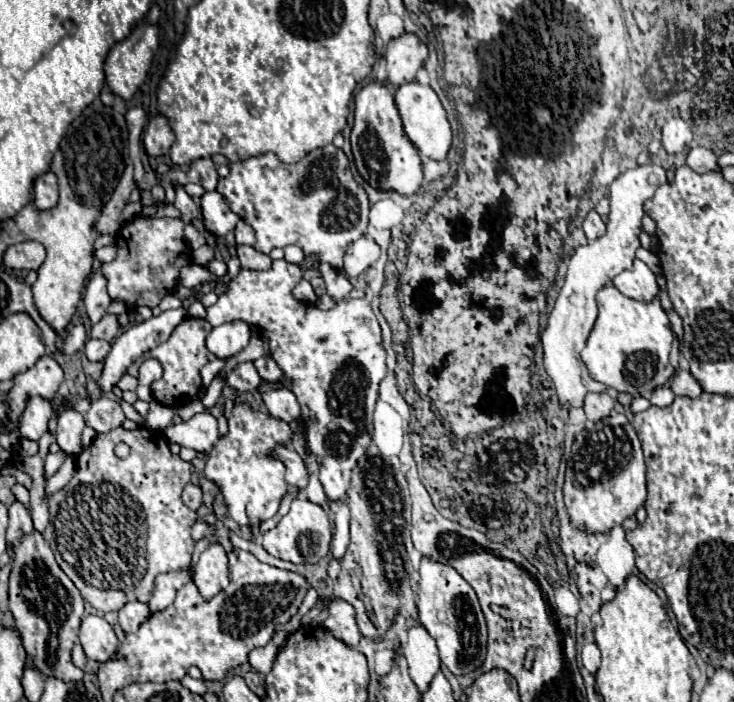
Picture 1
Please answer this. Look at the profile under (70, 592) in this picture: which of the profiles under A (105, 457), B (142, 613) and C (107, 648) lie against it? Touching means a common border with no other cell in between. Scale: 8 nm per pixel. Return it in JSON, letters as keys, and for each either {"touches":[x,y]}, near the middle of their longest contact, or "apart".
{"A":{"touches":[73,584]},"B":"apart","C":{"touches":[79,626]}}

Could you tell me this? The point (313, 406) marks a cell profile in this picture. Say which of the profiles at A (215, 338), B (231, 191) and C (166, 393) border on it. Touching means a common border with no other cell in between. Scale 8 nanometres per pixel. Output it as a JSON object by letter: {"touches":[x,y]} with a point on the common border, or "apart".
{"A":{"touches":[235,320]},"B":{"touches":[314,258]},"C":{"touches":[208,322]}}

